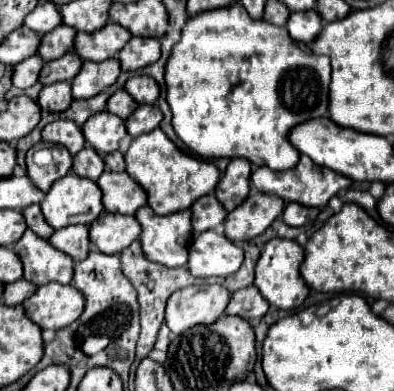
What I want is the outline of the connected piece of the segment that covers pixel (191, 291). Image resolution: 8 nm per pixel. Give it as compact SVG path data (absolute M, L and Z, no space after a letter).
M192 285L172 293L166 305L166 325L180 335L192 325L210 325L226 315L230 291L224 285Z

